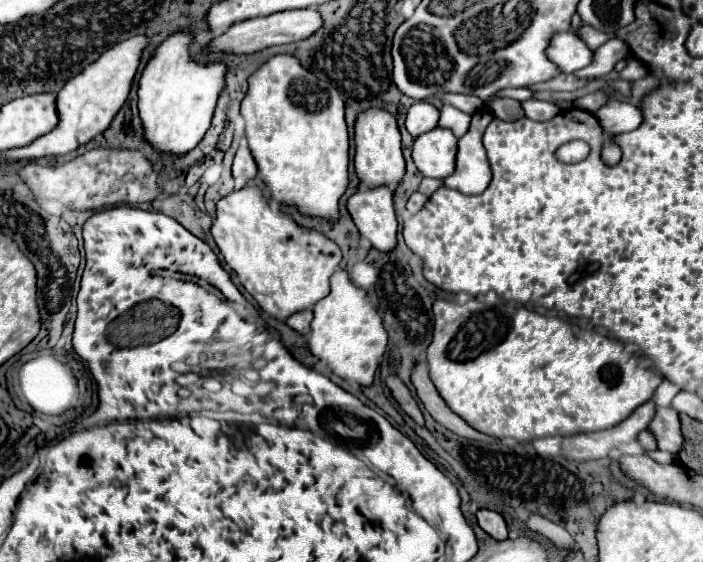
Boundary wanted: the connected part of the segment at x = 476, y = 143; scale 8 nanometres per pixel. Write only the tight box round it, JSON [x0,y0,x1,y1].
[444,122,490,194]

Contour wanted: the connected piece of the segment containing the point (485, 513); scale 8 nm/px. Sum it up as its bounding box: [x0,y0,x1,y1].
[476,510,508,540]

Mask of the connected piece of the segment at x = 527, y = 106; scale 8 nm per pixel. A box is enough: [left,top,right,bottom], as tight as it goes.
[520,100,560,120]

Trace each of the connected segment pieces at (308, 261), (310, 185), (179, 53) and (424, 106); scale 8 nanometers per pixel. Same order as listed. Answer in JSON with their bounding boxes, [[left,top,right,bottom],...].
[[210,186,342,320],[242,54,350,222],[138,30,226,158],[406,102,440,138]]

